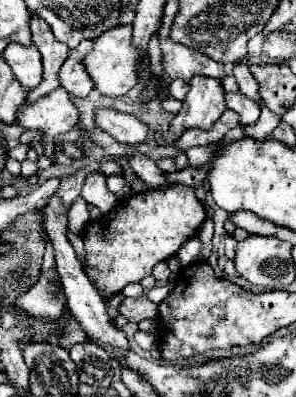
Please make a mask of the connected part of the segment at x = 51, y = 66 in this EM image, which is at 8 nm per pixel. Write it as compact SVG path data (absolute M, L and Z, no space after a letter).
M33 16L31 18L31 32L33 32L35 46L43 56L43 82L35 90L29 90L27 104L31 104L33 100L39 100L41 96L45 96L61 86L59 84L59 70L69 56L69 48L53 36L53 32L51 32L49 24L45 24L45 20Z

